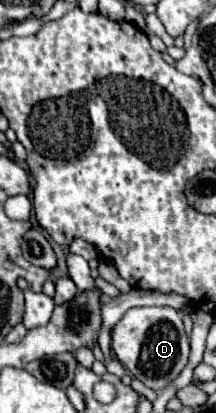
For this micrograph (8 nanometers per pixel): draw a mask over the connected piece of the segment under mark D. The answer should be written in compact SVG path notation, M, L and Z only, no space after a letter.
M169 306L129 308L111 332L111 350L127 372L151 390L159 392L173 382L189 360L189 336L183 328L181 314Z

